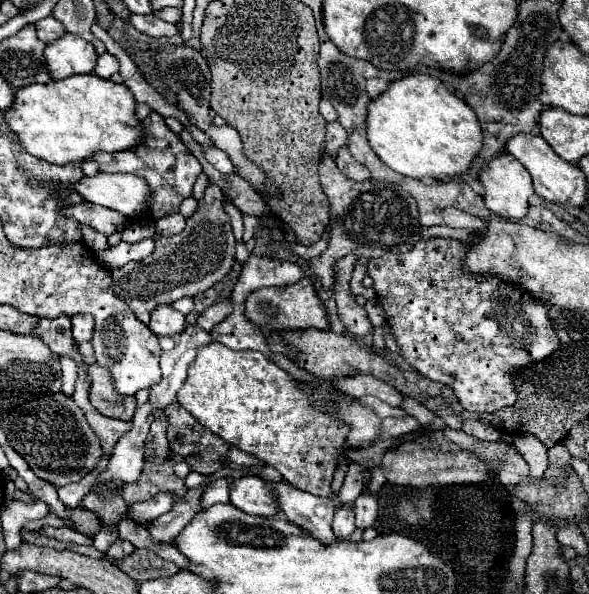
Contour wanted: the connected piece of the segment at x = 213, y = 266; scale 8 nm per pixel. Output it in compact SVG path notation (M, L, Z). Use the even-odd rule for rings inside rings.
M210 183L206 187L206 195L198 203L196 213L186 219L186 229L172 237L158 235L158 247L144 261L144 277L136 277L140 275L140 263L132 263L134 271L130 269L132 265L126 265L116 273L116 277L112 277L116 295L132 307L142 323L148 323L150 311L158 305L170 305L180 297L194 297L210 289L214 283L222 281L234 265L234 247L236 241L232 235L230 217L224 211L224 193L220 191L220 187Z

